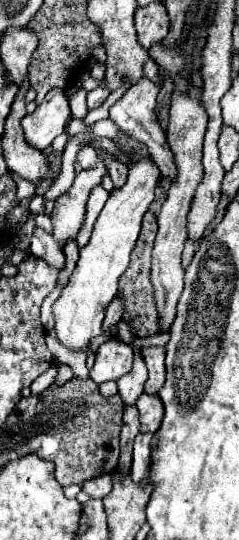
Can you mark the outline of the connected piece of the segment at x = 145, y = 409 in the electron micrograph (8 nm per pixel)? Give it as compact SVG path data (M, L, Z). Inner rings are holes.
M142 393L136 401L136 409L140 411L140 431L142 433L156 433L162 417L164 417L164 407L162 407L160 397Z

